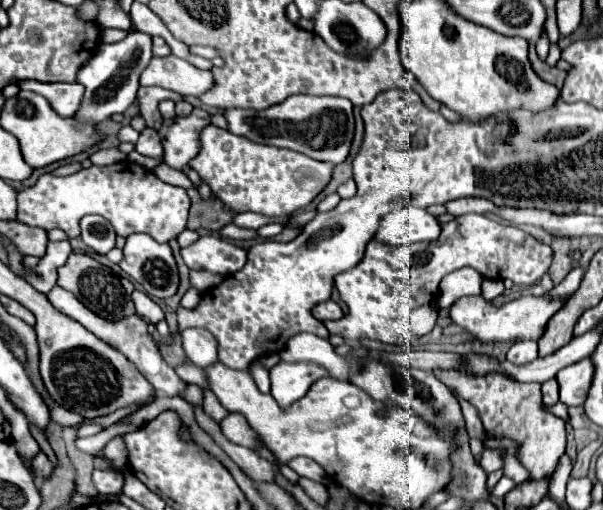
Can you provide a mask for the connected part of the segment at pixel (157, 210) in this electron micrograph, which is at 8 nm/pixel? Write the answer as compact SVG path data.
M129 160L103 168L89 166L65 178L43 174L37 184L17 190L17 220L55 220L69 238L77 236L77 224L85 214L99 214L125 238L133 232L145 232L157 242L169 242L185 230L187 212L189 196L183 188L159 180L151 170Z

